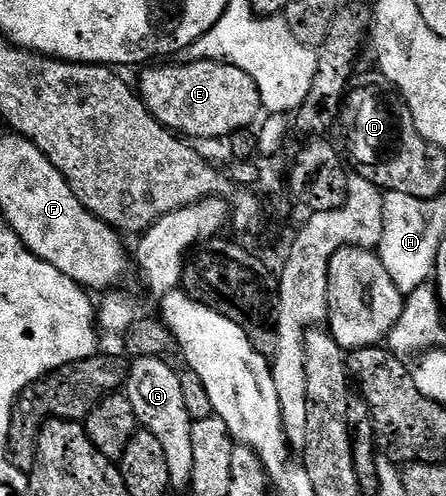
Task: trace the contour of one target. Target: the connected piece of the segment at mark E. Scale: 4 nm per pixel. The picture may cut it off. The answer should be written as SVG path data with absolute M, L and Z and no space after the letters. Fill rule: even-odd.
M215 60L170 63L174 62L163 63L166 64L163 68L147 67L147 72L136 83L136 91L149 112L171 132L194 142L218 140L221 136L230 138L235 132L249 129L249 124L259 119L258 111L262 108L262 96L258 93L260 84L244 74L244 70Z

